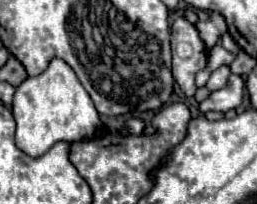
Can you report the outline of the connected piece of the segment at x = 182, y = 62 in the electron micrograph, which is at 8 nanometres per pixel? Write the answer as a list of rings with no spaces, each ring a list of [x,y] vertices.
[[[178,18],[172,24],[172,74],[186,96],[194,96],[194,76],[206,68],[208,50],[200,40],[198,30],[186,18]]]

